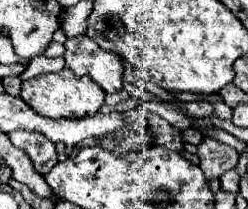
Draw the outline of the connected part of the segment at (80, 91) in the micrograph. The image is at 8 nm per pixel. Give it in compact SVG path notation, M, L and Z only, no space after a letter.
M63 68L61 72L49 72L39 74L27 82L21 84L20 96L41 116L49 118L83 118L93 116L103 106L105 92L95 82L91 82L87 76L75 78L69 68Z

